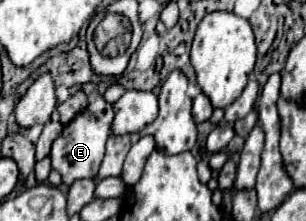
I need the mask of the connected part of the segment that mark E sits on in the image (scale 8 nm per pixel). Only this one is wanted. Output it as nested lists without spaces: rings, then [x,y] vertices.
[[[98,96],[94,102],[90,102],[84,108],[84,112],[80,112],[76,116],[76,120],[72,120],[72,124],[64,126],[62,134],[54,140],[52,152],[50,152],[52,168],[60,172],[64,184],[70,186],[74,180],[98,176],[98,168],[100,168],[102,158],[104,158],[104,146],[106,146],[106,140],[110,134],[112,118],[114,118],[112,104],[108,104],[102,96]]]

